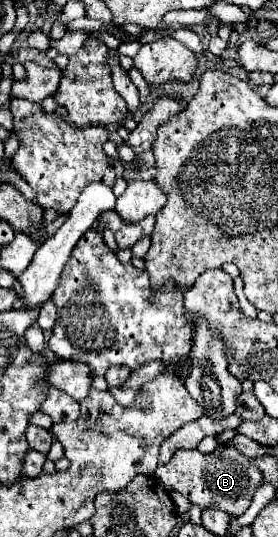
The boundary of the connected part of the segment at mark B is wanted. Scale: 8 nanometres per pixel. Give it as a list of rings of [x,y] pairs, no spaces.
[[[234,447],[218,449],[208,455],[200,453],[198,449],[180,449],[172,457],[172,461],[156,469],[156,477],[162,481],[164,487],[180,491],[200,509],[218,507],[230,517],[240,517],[250,507],[254,491],[262,485],[262,473],[258,473],[258,469],[250,465],[250,459],[238,453]]]

